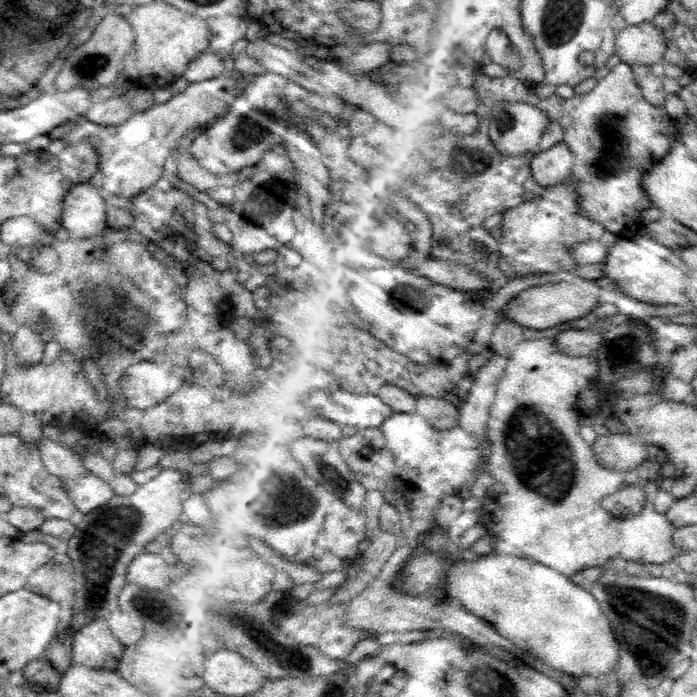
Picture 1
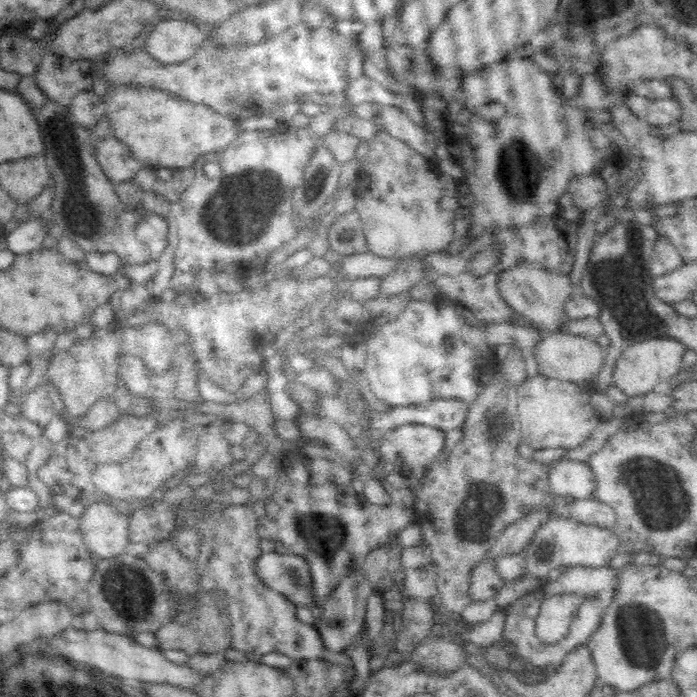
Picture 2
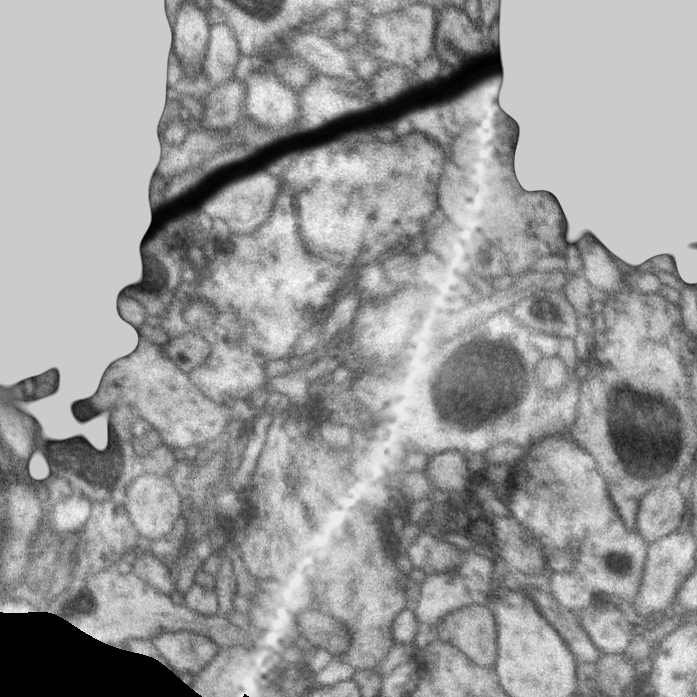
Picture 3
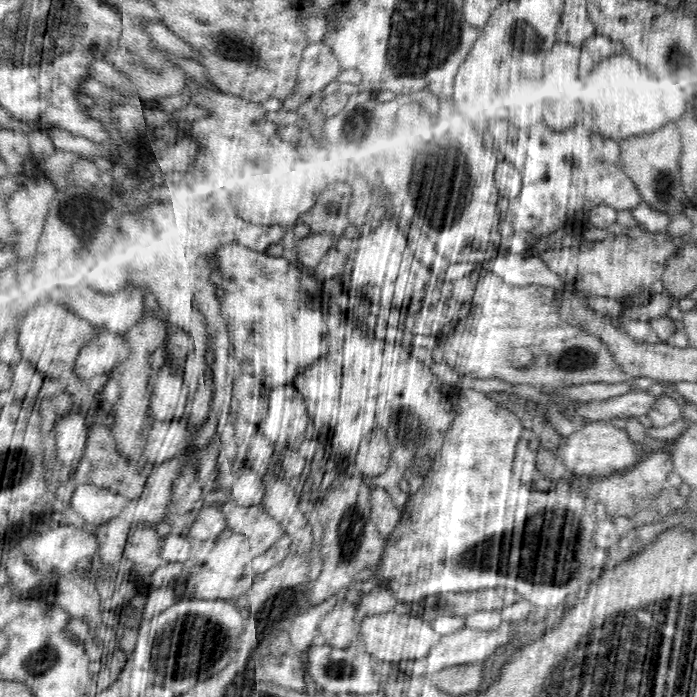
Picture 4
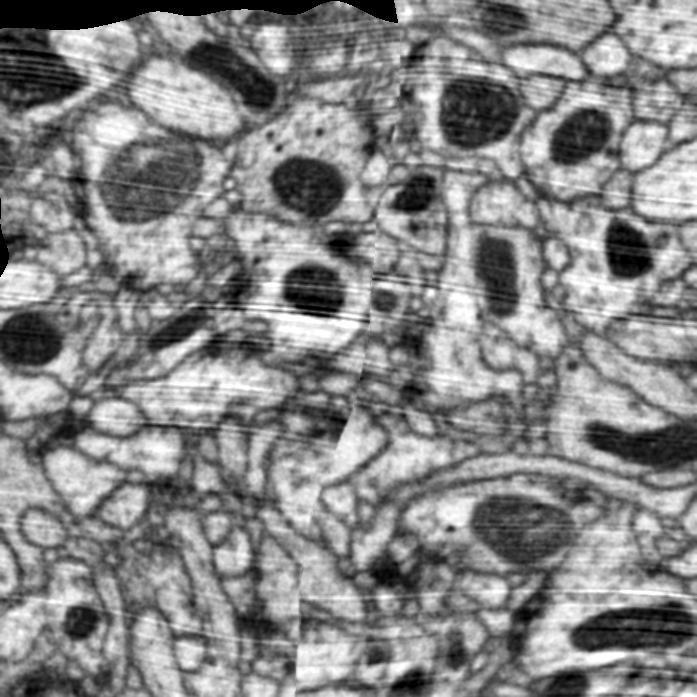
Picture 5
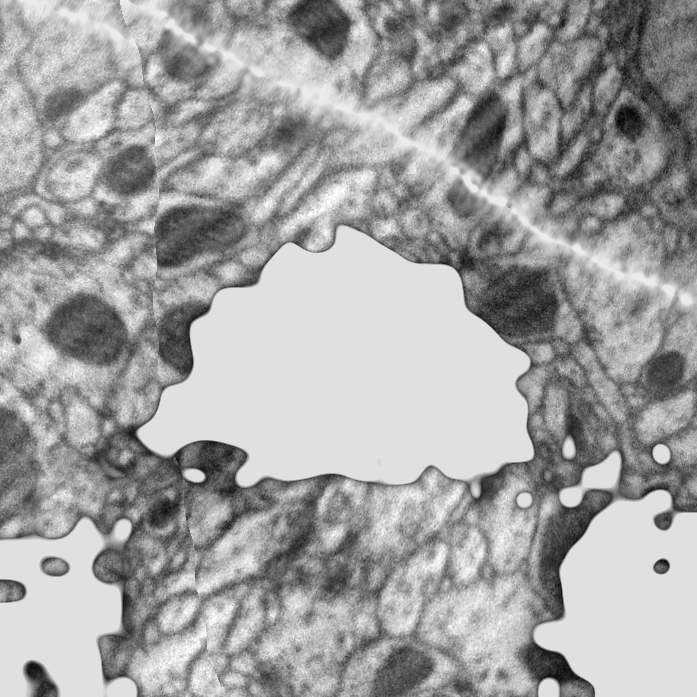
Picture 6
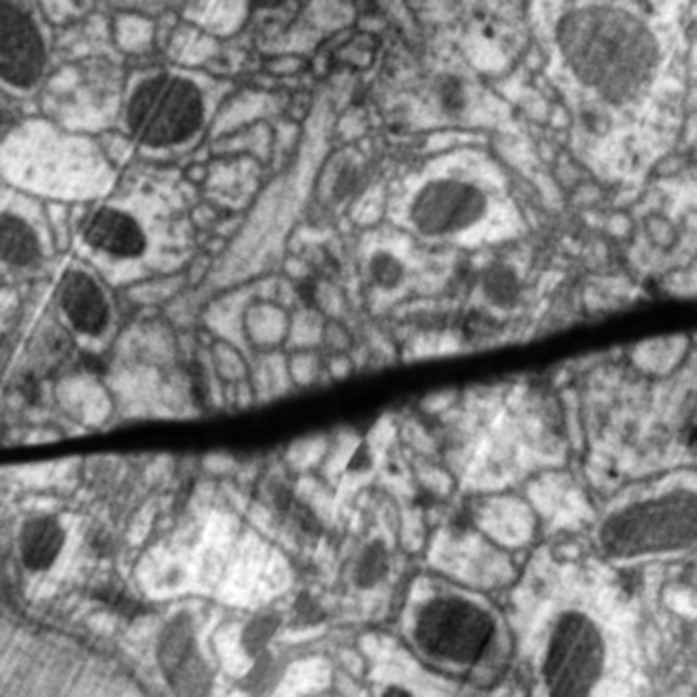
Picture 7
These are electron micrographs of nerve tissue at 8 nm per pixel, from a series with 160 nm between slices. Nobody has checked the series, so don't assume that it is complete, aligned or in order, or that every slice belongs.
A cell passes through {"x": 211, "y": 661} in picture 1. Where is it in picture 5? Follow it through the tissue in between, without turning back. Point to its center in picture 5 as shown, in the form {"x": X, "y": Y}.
{"x": 539, "y": 92}

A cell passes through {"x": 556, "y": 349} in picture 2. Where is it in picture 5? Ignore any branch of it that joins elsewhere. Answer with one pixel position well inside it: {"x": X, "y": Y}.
{"x": 126, "y": 507}

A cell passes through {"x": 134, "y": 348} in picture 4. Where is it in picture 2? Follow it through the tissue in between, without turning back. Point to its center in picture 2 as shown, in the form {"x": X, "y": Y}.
{"x": 540, "y": 296}

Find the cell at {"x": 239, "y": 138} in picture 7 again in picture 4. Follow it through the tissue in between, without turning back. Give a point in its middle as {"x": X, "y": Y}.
{"x": 403, "y": 31}

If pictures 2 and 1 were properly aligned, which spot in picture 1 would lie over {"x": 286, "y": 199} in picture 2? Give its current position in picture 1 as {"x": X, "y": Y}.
{"x": 322, "y": 489}

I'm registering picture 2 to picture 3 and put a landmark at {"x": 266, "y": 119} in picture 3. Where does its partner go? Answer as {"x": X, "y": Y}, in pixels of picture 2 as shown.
{"x": 543, "y": 467}

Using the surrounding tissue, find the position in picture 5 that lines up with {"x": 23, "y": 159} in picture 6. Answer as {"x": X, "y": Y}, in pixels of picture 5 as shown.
{"x": 447, "y": 15}

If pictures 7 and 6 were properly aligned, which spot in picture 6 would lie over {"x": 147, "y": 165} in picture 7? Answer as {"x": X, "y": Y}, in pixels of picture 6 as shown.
{"x": 242, "y": 33}

